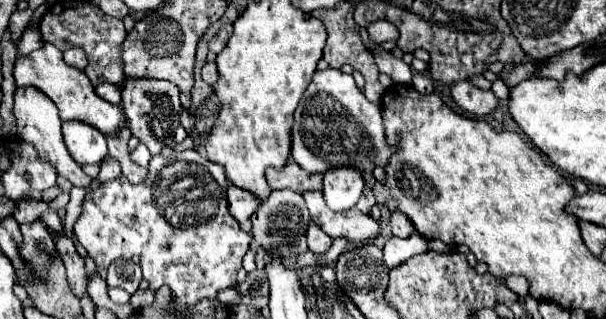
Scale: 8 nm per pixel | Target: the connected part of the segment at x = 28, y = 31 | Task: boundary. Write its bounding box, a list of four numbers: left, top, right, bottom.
[17,24,45,56]

